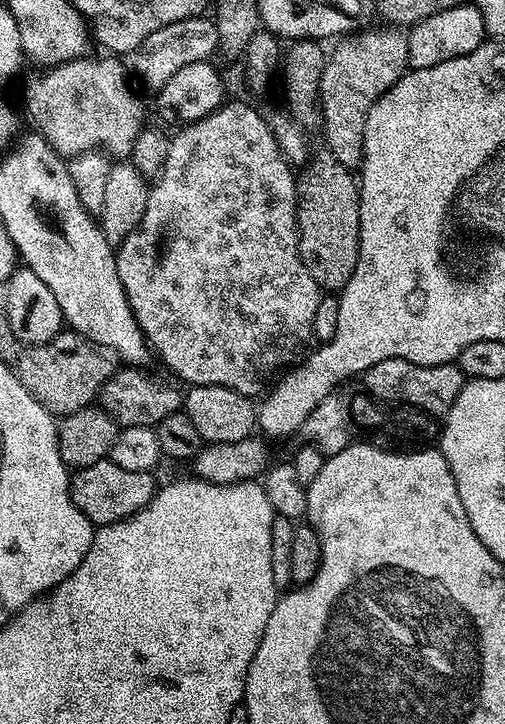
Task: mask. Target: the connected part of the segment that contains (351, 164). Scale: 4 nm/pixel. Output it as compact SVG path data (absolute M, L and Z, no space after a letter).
M379 27L372 28L369 32L356 30L345 35L337 43L341 44L330 52L330 59L325 63L324 73L320 79L320 112L324 115L322 137L324 136L325 142L328 143L325 144L327 151L331 152L335 160L342 162L342 166L353 170L359 169L364 157L364 127L370 106L374 106L374 102L378 102L378 98L382 94L386 94L386 90L390 90L390 86L398 83L410 68L409 37L399 27Z

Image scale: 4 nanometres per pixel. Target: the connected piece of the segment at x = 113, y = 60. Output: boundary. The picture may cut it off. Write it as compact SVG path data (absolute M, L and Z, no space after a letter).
M104 54L101 60L68 60L64 64L45 67L37 76L28 80L24 88L24 108L33 120L35 131L50 142L50 146L60 156L71 158L83 152L103 150L109 157L124 158L131 153L132 144L145 127L144 108L138 97L128 85L128 72L124 69L123 59L112 54Z

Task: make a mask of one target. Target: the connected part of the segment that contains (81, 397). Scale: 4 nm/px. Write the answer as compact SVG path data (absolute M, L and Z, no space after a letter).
M73 331L72 366L68 346L47 348L44 344L33 344L25 347L23 351L20 361L14 364L14 371L20 377L22 386L26 386L32 397L56 418L63 418L89 407L99 397L101 388L114 373L113 361L92 341Z

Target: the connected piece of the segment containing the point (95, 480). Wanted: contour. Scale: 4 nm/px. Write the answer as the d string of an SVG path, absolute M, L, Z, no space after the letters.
M111 458L94 462L94 466L77 468L71 475L70 491L74 506L86 514L93 526L113 524L132 516L149 504L158 487L158 480L152 472L122 470L122 466L115 464Z

